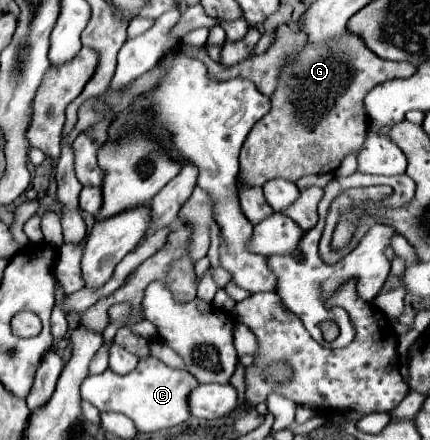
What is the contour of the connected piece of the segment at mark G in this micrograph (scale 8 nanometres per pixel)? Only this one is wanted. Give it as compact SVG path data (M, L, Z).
M344 30L342 38L334 38L334 42L326 42L326 46L310 46L310 42L306 42L304 48L292 54L282 66L278 86L270 94L270 112L262 118L262 122L258 122L258 126L254 126L254 130L250 130L250 138L246 138L242 146L238 178L250 186L264 186L276 178L296 182L302 176L336 172L348 154L360 152L366 138L368 118L364 114L362 98L368 90L386 80L408 78L414 72L414 66L408 62L386 62L378 58L372 50L366 50L362 38L358 38L358 34L350 34L350 30Z

